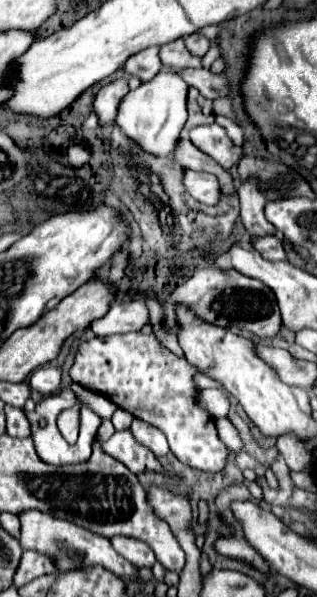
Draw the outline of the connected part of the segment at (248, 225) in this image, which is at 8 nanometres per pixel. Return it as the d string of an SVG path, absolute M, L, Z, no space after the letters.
M249 177L241 187L239 187L239 201L241 201L241 223L251 235L273 235L273 225L265 219L265 203L267 197L257 185L259 181L255 177Z

